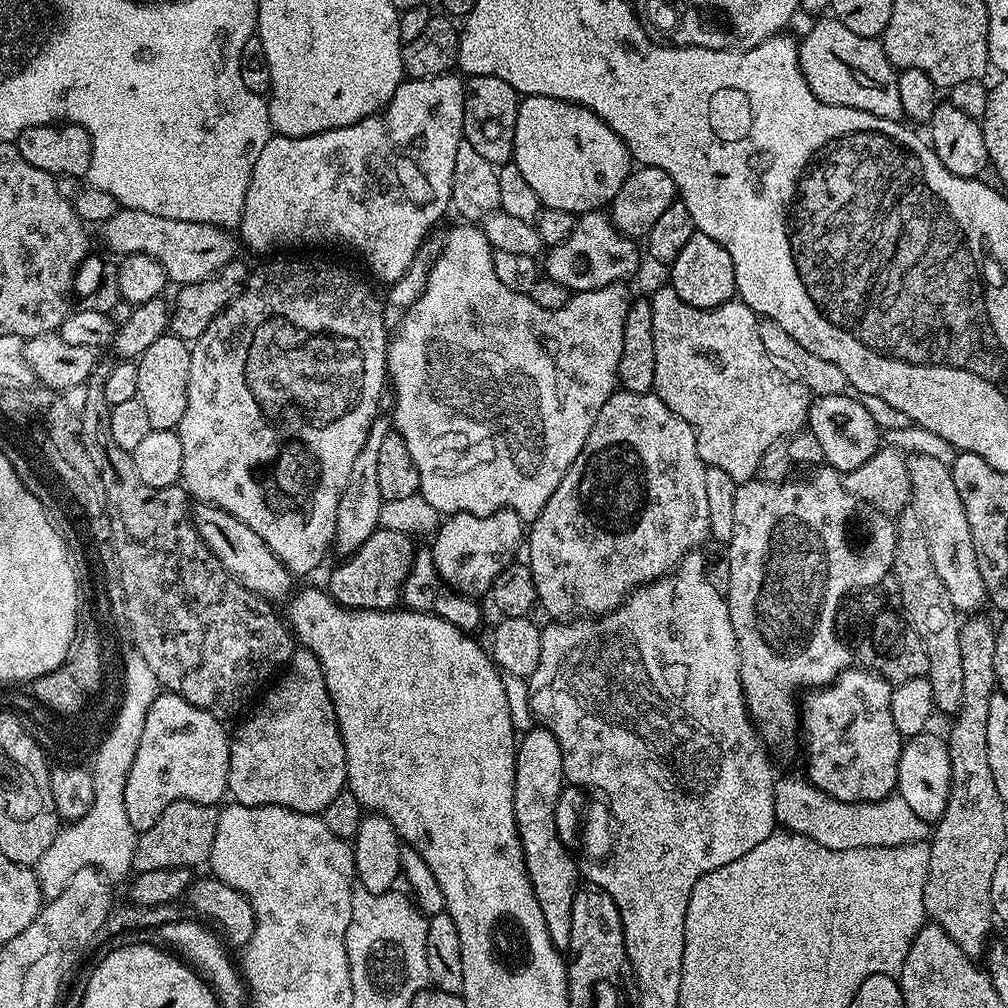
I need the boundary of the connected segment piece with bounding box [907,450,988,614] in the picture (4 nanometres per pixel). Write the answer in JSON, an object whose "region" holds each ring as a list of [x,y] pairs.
{"region":[[[913,452],[913,456],[907,457],[912,487],[910,508],[916,511],[915,523],[928,543],[930,562],[934,562],[934,571],[942,578],[942,586],[946,586],[946,594],[950,594],[957,613],[979,613],[979,608],[988,600],[988,591],[978,570],[974,538],[970,534],[970,522],[966,522],[966,506],[962,506],[962,494],[954,487],[951,467],[925,452]]]}

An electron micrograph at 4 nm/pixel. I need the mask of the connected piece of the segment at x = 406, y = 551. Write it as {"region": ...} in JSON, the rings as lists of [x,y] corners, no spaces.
{"region":[[[377,528],[358,550],[351,556],[345,556],[340,565],[328,576],[326,591],[333,600],[344,608],[358,610],[374,610],[382,612],[392,610],[401,603],[402,589],[406,578],[412,573],[412,563],[418,548],[414,546],[413,537],[402,534],[398,530]]]}

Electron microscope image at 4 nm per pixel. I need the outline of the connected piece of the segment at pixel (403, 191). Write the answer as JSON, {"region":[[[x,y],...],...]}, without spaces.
{"region":[[[456,74],[435,76],[429,80],[405,79],[398,86],[398,90],[380,111],[357,124],[345,128],[326,130],[322,134],[290,138],[274,134],[266,142],[262,154],[258,154],[258,162],[254,162],[254,170],[250,174],[250,186],[246,186],[246,202],[242,210],[242,218],[238,225],[238,236],[252,252],[272,252],[275,248],[292,248],[295,244],[341,244],[352,252],[357,252],[364,259],[364,264],[384,283],[390,286],[414,262],[420,245],[429,239],[432,227],[444,216],[444,211],[449,211],[452,203],[452,179],[454,178],[454,158],[458,146],[462,143],[462,125],[464,122],[464,85],[463,79],[459,80]]]}

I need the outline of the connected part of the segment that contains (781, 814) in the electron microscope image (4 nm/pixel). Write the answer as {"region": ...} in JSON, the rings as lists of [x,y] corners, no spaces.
{"region":[[[779,777],[775,784],[775,816],[785,830],[810,838],[830,850],[889,848],[923,843],[931,835],[931,825],[915,814],[899,794],[874,802],[850,803],[834,799],[806,780]]]}

